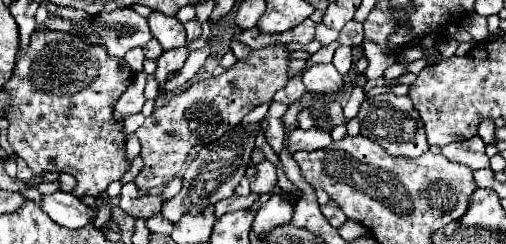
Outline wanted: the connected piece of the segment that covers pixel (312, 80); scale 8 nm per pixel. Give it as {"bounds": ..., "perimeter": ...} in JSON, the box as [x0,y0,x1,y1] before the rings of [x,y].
{"bounds":[302,64,342,94],"perimeter":[[[308,64],[302,68],[302,82],[308,92],[332,94],[342,86],[342,76],[336,72],[334,64]]]}

